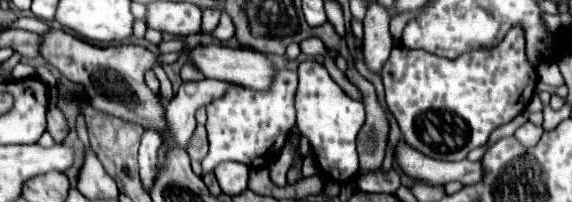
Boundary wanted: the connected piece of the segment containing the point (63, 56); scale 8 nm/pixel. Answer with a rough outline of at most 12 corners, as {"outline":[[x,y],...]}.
{"outline":[[62,29],[40,57],[84,85],[96,109],[164,129],[144,83],[158,63],[130,43],[96,47]]}

